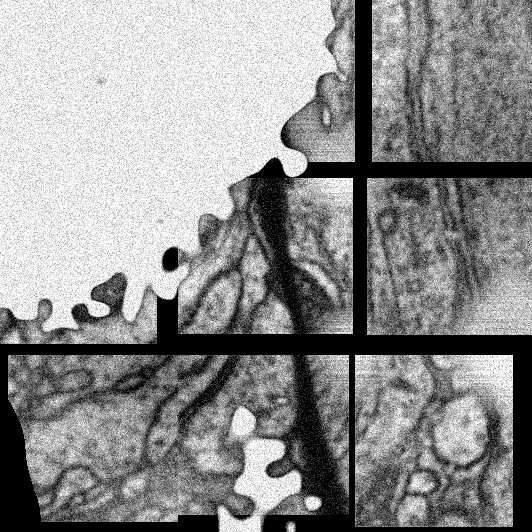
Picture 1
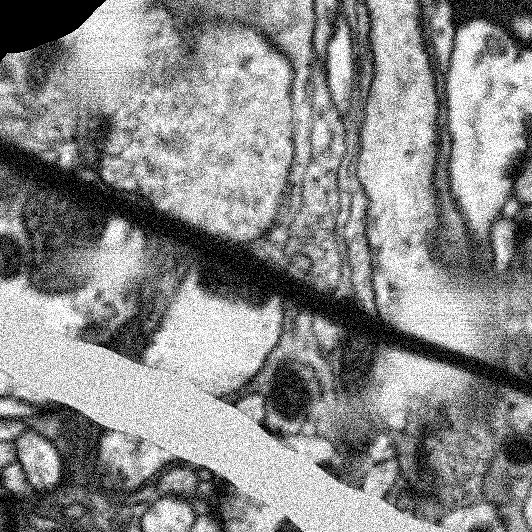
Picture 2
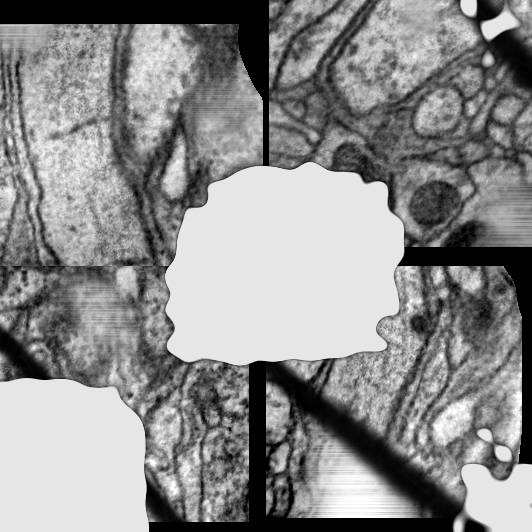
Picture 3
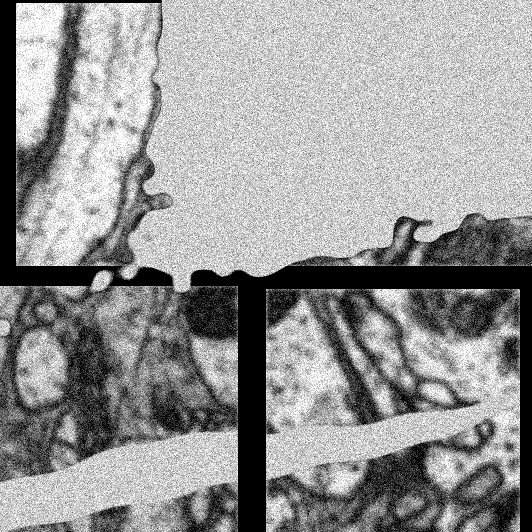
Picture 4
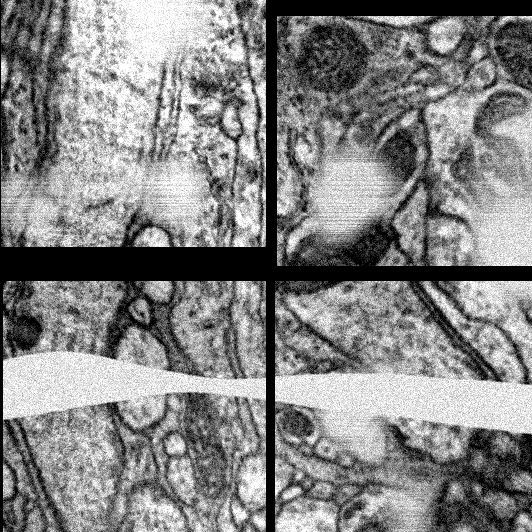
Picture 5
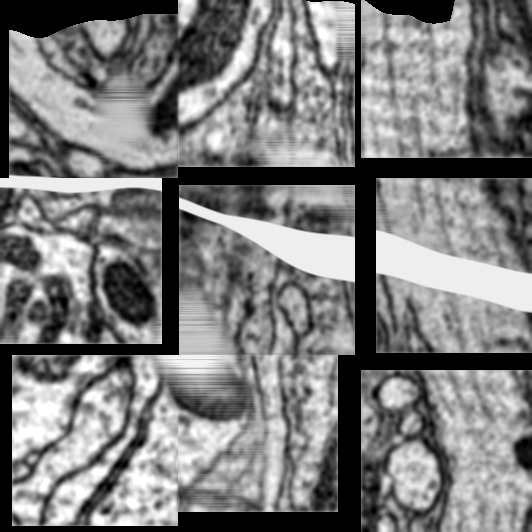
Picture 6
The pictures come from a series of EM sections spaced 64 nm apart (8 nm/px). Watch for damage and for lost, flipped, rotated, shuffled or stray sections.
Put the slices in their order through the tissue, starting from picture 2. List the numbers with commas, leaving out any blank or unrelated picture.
2, 4, 3, 6, 5, 1

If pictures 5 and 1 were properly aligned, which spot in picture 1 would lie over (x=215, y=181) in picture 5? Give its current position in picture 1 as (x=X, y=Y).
(x=409, y=282)

